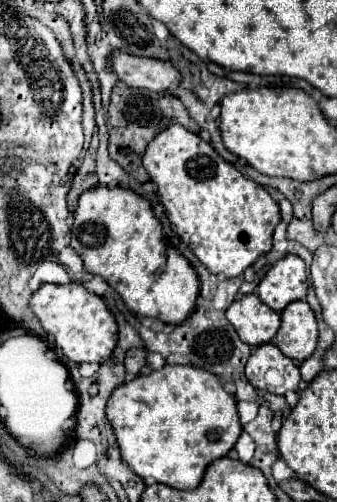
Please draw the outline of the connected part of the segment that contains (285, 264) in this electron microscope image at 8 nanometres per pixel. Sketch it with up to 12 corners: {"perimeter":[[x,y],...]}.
{"perimeter":[[284,256],[258,284],[274,312],[304,300],[302,258]]}

